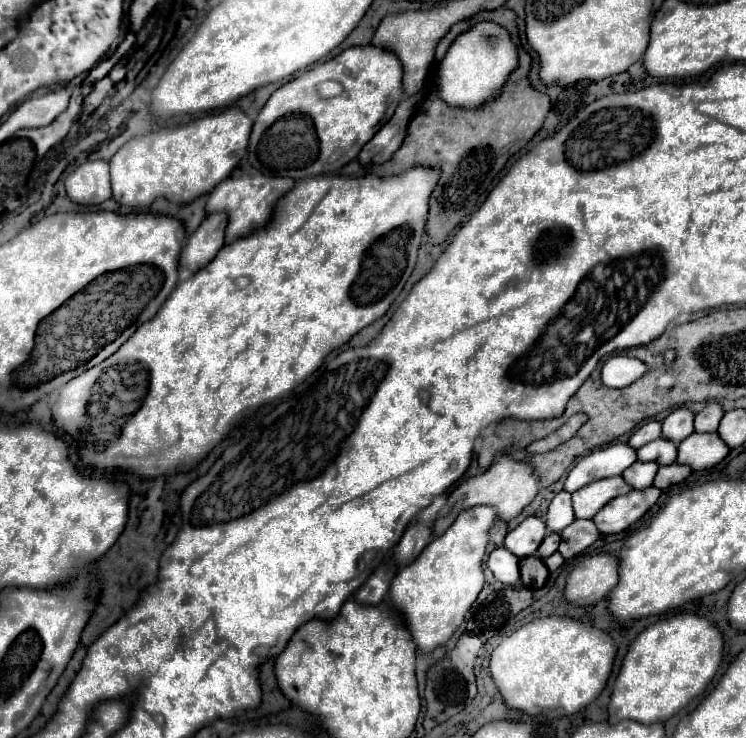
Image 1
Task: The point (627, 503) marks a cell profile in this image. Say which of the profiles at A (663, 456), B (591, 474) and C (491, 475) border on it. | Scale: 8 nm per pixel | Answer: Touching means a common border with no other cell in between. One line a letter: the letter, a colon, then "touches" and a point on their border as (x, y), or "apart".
A: apart
B: apart
C: apart

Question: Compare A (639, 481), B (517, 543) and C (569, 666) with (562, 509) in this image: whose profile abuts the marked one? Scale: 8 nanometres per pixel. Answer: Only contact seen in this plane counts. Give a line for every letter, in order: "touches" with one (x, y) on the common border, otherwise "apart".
A: apart
B: touches (545, 525)
C: apart

